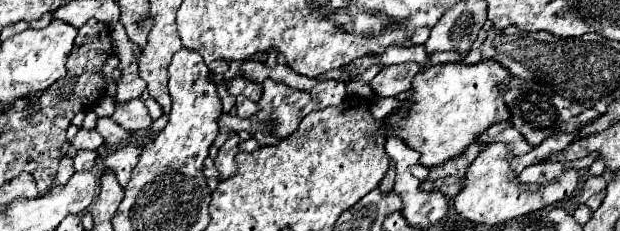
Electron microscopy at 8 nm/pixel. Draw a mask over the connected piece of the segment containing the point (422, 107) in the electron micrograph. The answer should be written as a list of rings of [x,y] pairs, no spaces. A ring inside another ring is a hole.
[[[483,61],[479,65],[465,63],[443,63],[431,65],[419,71],[413,79],[411,95],[407,103],[399,103],[381,127],[387,137],[399,137],[411,149],[419,151],[419,163],[425,167],[439,165],[455,155],[461,155],[469,143],[493,123],[509,119],[509,111],[503,103],[499,103],[499,95],[505,89],[505,81],[511,75],[503,71],[503,67],[495,61]]]

